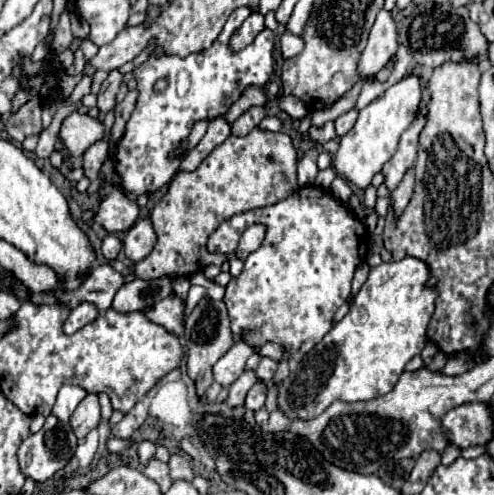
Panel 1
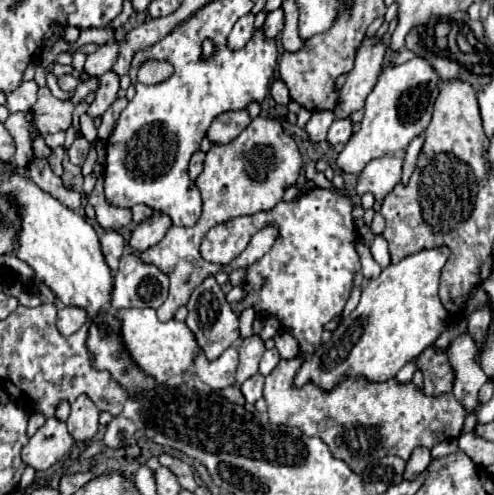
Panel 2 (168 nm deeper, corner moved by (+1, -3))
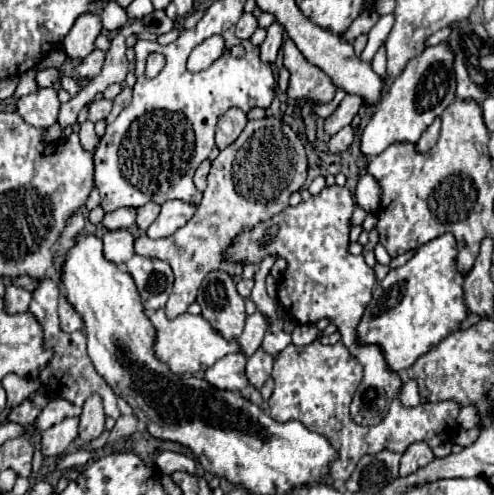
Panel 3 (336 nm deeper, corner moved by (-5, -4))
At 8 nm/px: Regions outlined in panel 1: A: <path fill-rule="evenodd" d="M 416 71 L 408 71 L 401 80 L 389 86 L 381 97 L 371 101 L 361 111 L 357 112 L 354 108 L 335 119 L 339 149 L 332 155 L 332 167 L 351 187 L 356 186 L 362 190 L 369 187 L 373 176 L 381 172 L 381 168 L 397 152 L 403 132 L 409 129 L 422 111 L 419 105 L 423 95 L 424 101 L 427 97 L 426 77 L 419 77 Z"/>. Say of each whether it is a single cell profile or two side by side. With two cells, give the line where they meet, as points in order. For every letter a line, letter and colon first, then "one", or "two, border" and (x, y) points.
A: two, border (358, 112), (352, 127), (338, 139)

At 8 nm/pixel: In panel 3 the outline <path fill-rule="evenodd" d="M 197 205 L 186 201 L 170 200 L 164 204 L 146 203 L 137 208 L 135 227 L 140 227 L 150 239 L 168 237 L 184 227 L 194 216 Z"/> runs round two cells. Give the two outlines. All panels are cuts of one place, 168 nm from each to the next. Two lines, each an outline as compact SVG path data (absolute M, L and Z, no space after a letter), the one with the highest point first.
M170 200L161 204L161 211L158 217L144 231L150 239L161 239L168 237L184 227L194 216L197 205L186 203L186 201Z
M149 202L142 207L137 208L137 217L135 227L138 229L140 227L140 232L144 232L150 227L150 224L154 222L156 217L160 214L161 204Z

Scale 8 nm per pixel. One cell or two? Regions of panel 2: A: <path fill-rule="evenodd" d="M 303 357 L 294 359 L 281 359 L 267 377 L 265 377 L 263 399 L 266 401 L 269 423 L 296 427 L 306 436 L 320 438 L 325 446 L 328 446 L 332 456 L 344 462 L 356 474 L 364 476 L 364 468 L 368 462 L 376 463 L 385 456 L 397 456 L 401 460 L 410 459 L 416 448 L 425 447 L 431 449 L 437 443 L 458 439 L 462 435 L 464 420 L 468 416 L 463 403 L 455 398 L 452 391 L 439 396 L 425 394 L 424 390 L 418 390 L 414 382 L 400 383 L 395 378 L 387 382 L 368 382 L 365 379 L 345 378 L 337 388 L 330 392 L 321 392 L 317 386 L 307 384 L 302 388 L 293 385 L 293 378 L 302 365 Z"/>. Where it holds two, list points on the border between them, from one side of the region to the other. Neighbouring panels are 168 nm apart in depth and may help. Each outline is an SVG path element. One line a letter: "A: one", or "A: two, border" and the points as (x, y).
A: one

